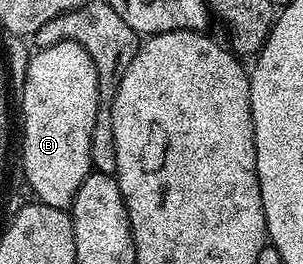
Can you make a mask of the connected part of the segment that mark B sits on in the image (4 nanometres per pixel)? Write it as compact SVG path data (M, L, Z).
M75 41L39 48L31 56L22 98L22 168L41 204L69 210L84 179L92 172L90 140L96 123L98 76L92 55Z

